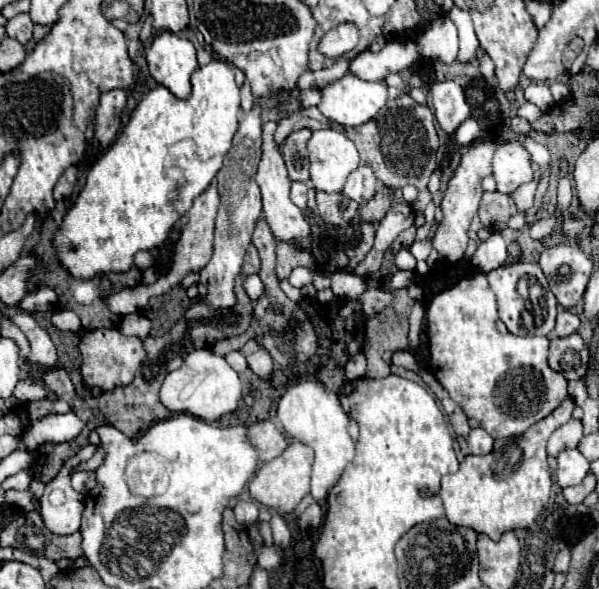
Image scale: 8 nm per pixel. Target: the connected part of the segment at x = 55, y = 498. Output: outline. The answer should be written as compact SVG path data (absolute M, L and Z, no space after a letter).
M94 446L82 448L72 456L60 472L46 484L40 498L40 516L48 530L54 534L74 534L80 530L80 516L84 512L84 498L70 486L74 468L94 454Z

